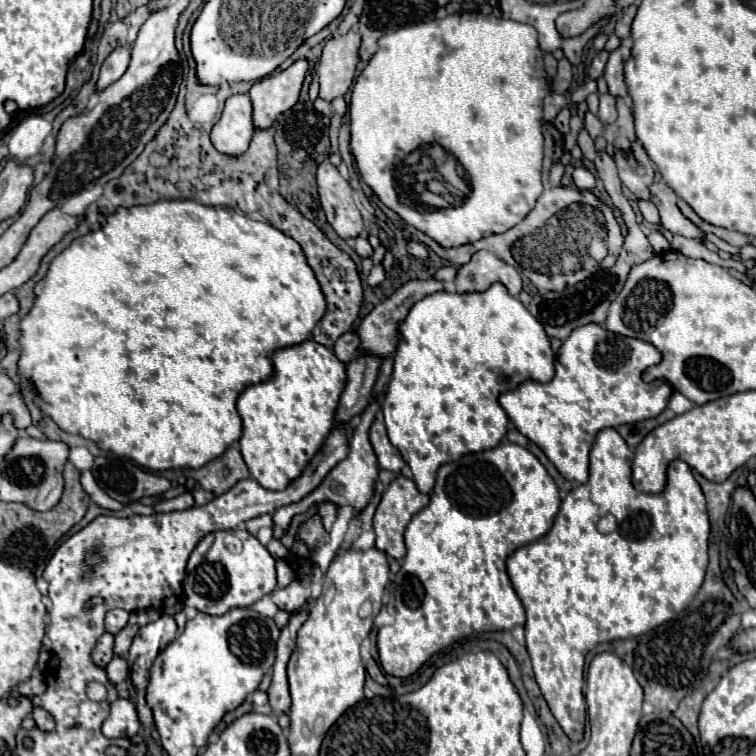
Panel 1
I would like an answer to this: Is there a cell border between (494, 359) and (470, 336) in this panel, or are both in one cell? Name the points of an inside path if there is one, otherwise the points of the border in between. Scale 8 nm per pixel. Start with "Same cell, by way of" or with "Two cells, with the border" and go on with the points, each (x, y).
Same cell, by way of (482, 348)

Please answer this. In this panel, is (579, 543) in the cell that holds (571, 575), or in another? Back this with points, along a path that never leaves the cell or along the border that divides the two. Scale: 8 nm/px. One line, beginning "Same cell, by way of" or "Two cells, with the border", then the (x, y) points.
Same cell, by way of (575, 570)

